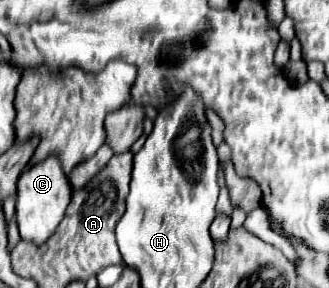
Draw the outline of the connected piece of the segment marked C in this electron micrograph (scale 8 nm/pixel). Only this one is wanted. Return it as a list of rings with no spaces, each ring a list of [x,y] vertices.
[[[47,156],[45,160],[31,164],[23,170],[19,182],[17,182],[17,224],[19,224],[19,234],[23,240],[29,242],[45,242],[53,230],[59,226],[65,208],[69,206],[69,198],[71,198],[71,182],[67,178],[67,174],[61,168],[61,160],[59,156]]]

